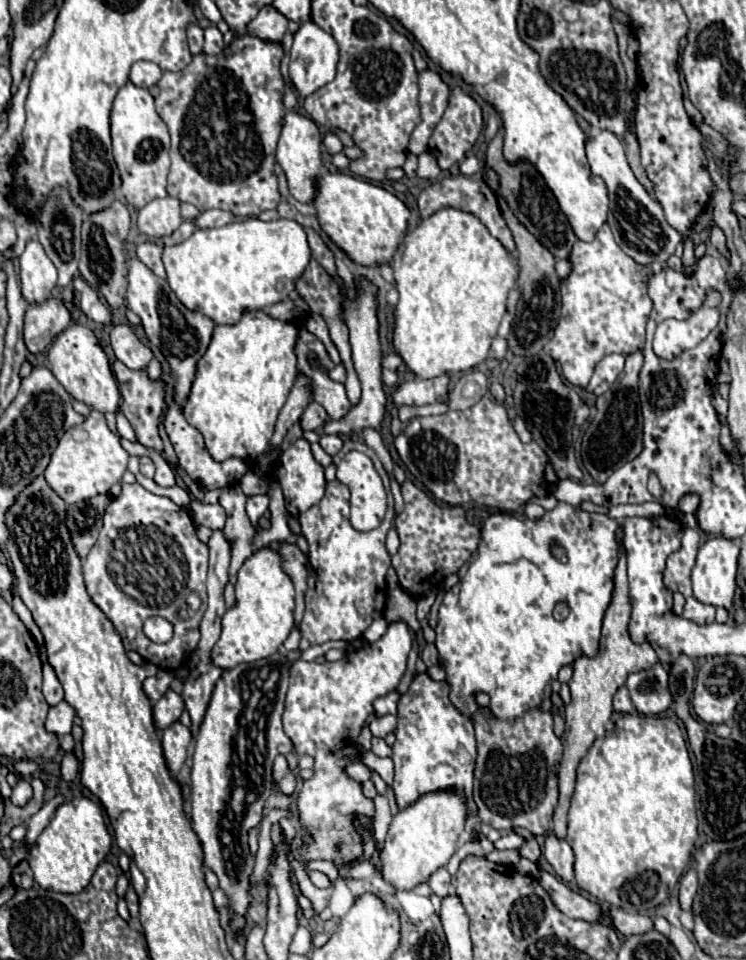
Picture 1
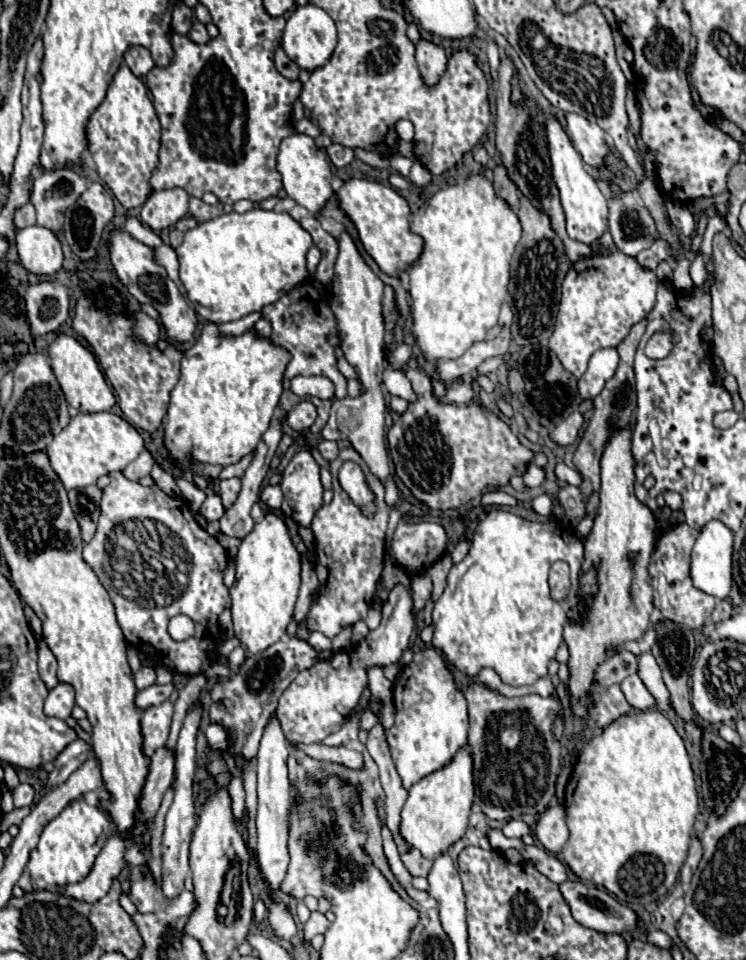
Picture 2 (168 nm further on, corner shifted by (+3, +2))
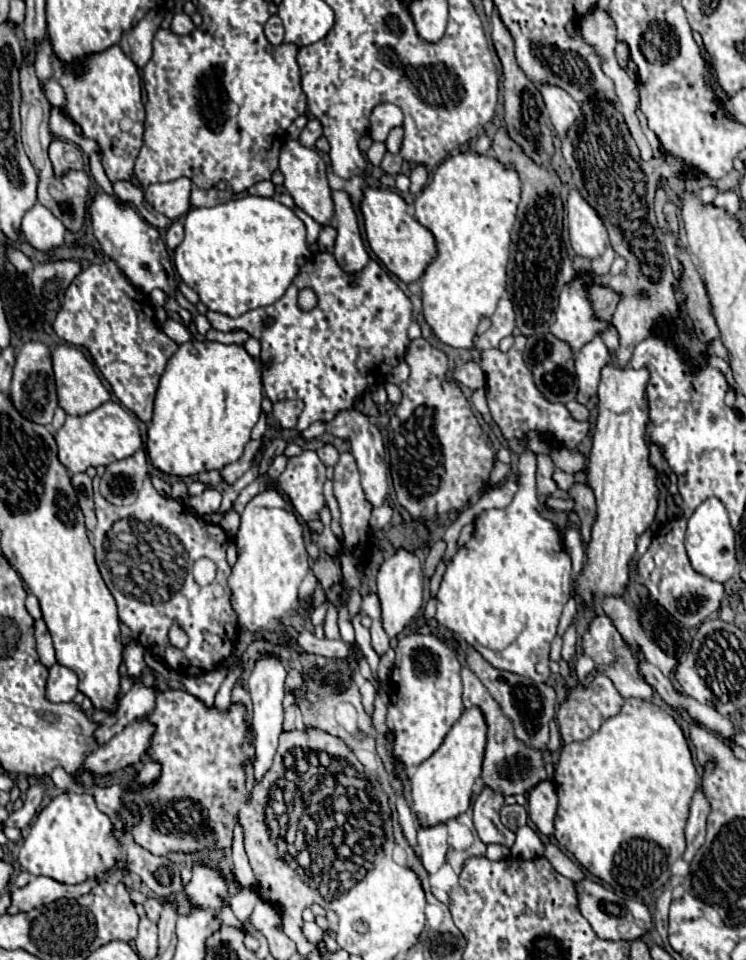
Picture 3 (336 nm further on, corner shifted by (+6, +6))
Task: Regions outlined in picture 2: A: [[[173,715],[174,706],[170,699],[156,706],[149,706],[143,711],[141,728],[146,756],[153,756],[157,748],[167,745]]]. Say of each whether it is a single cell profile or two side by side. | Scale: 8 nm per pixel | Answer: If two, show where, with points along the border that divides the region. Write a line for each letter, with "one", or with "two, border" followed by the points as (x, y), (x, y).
A: one

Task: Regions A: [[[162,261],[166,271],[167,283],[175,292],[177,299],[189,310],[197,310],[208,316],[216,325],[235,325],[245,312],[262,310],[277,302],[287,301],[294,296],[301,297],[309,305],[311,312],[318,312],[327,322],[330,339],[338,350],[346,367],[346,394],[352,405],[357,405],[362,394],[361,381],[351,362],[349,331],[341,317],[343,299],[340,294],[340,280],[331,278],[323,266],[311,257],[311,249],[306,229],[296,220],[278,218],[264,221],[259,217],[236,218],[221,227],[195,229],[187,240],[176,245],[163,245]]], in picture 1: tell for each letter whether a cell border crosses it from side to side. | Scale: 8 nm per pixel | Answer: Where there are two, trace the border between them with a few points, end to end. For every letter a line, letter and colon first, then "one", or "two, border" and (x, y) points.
A: two, border (312, 259), (306, 264), (296, 279), (295, 295)

